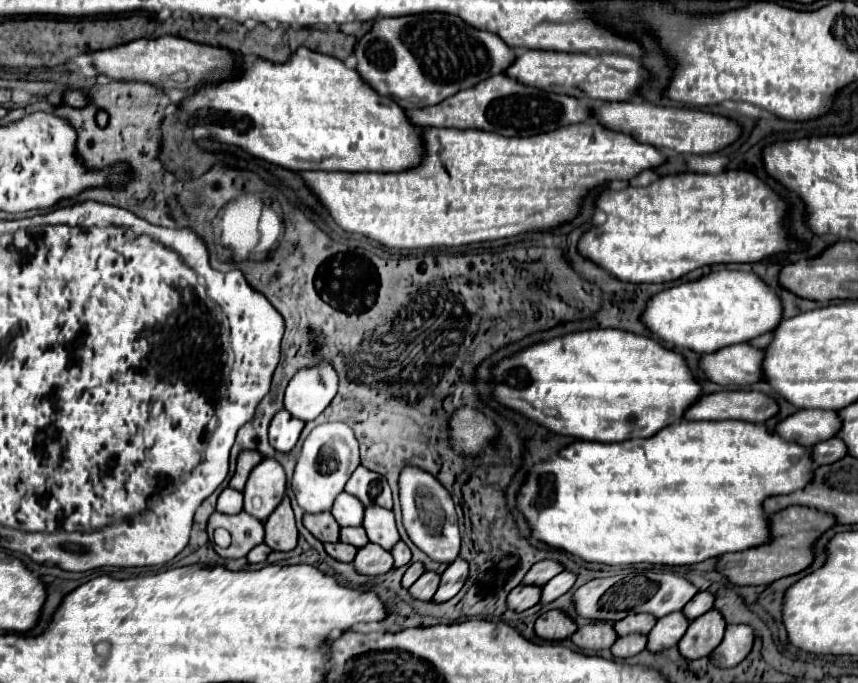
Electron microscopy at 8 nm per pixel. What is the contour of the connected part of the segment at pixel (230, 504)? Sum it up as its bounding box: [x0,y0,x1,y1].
[217,487,243,515]

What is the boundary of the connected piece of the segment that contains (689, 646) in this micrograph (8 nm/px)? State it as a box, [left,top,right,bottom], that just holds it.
[679,609,725,659]

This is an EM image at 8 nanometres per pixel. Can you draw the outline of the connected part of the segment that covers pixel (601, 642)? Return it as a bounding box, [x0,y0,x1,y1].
[571,623,617,651]

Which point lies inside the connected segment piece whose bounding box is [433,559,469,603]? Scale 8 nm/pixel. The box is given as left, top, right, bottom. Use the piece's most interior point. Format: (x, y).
(455, 575)

